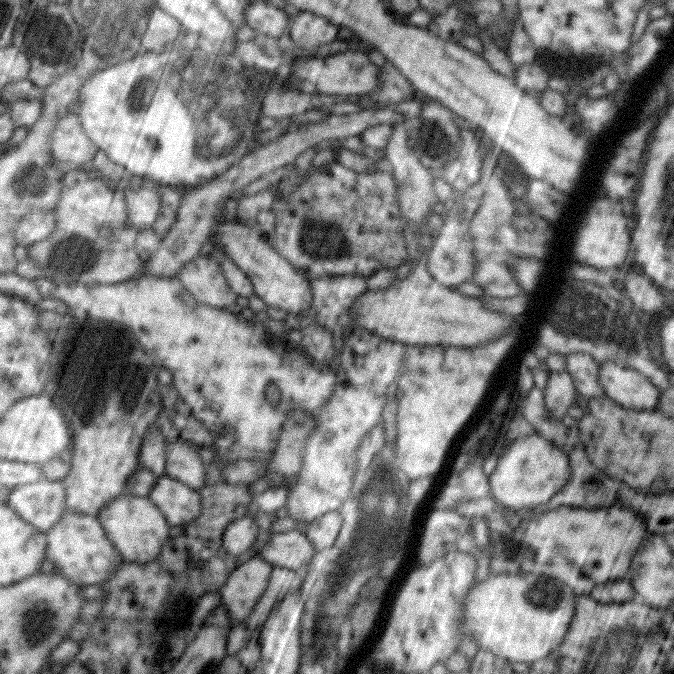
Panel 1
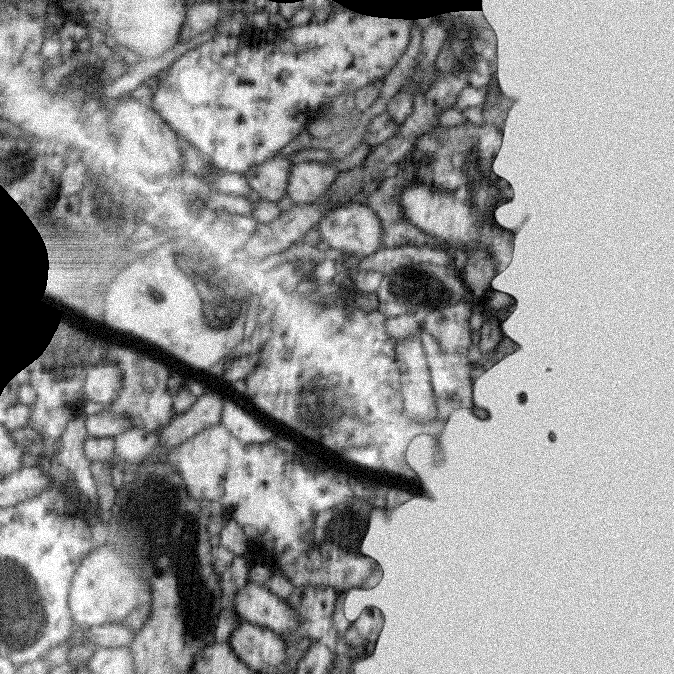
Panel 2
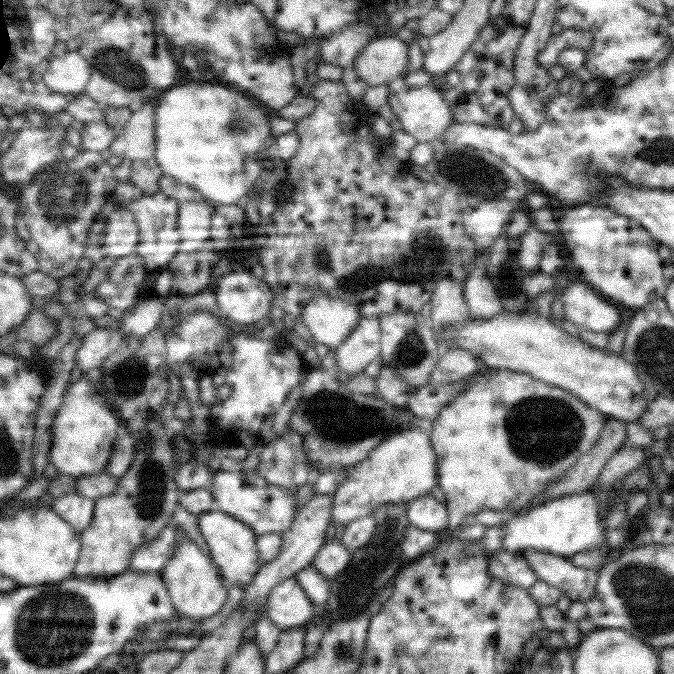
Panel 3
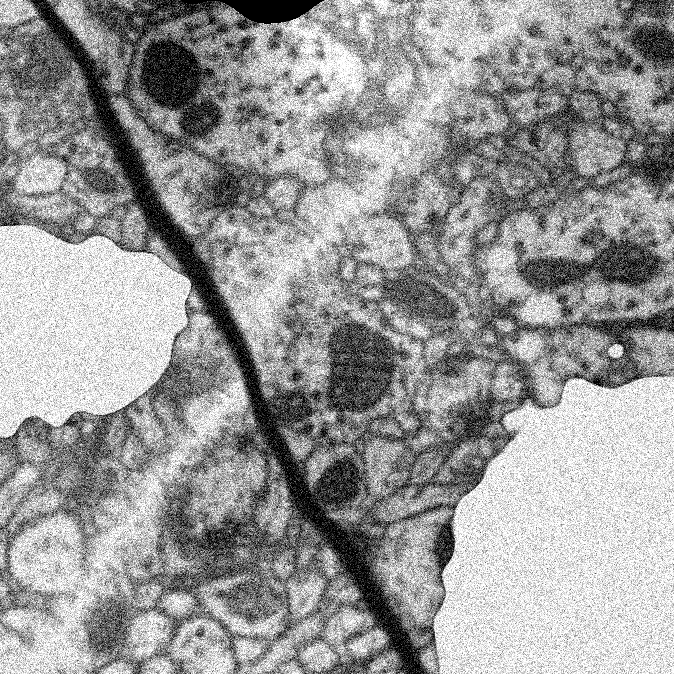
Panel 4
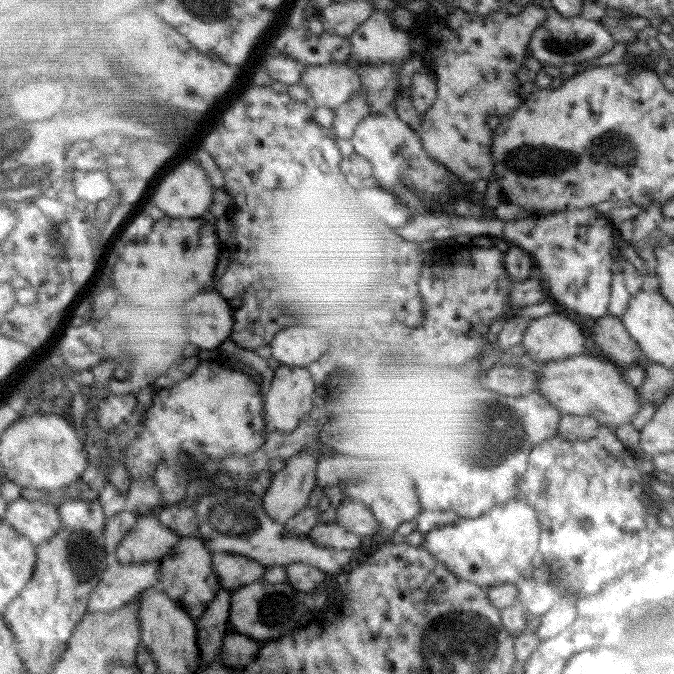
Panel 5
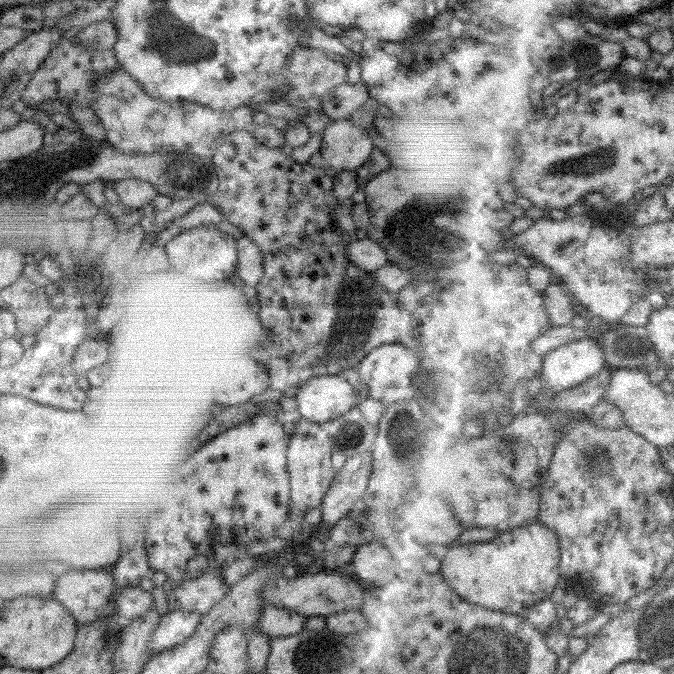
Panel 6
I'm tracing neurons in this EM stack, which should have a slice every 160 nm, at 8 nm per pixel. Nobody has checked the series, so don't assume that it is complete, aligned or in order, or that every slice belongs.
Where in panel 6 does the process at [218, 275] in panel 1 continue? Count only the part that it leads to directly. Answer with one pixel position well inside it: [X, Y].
[238, 380]

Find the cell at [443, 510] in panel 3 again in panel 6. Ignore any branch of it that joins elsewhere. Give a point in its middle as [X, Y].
[372, 563]

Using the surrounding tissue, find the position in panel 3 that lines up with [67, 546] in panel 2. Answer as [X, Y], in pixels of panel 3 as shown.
[38, 385]

